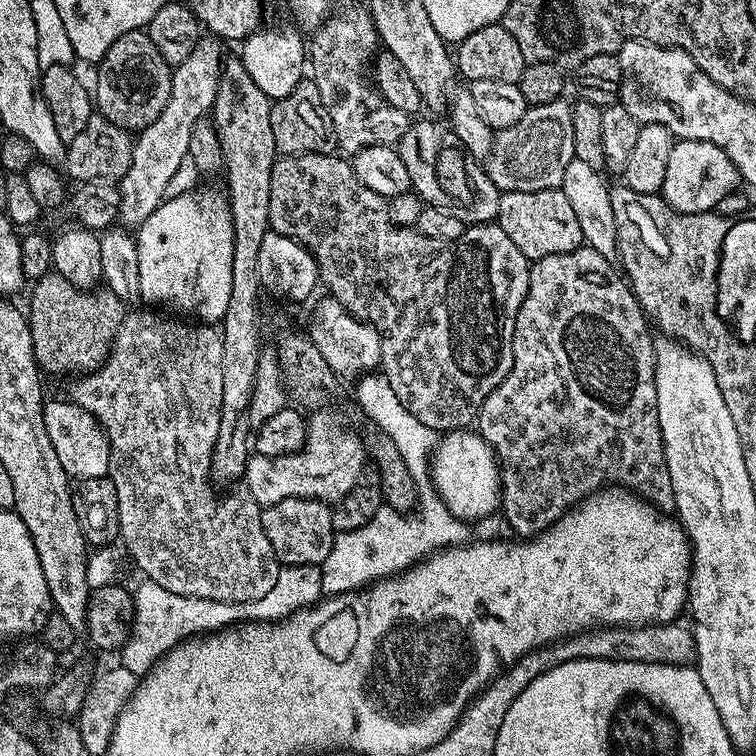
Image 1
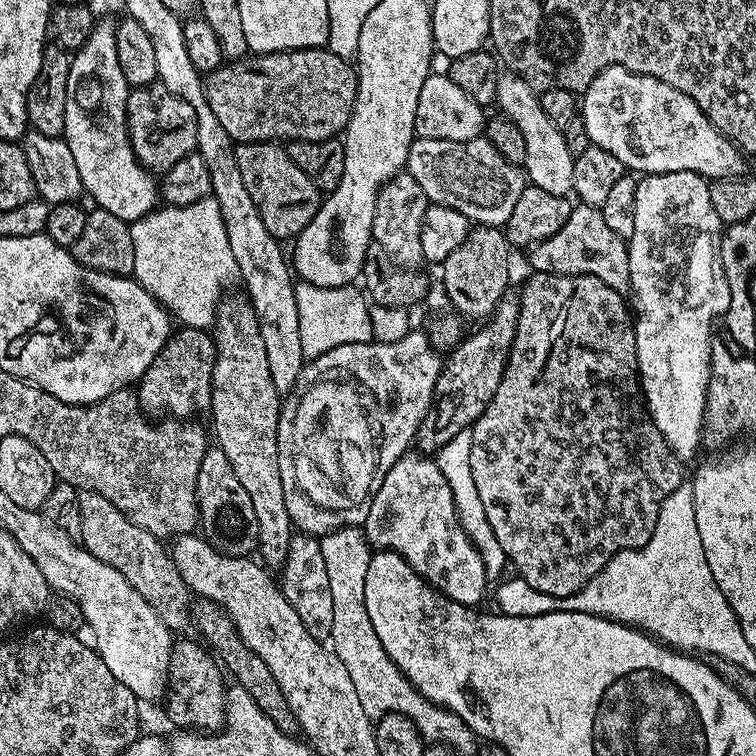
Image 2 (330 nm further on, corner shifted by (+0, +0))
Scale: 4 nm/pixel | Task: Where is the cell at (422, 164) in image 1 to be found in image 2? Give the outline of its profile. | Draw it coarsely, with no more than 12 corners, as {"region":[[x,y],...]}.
{"region":[[476,226],[444,260],[444,292],[483,322],[510,288],[507,235]]}

